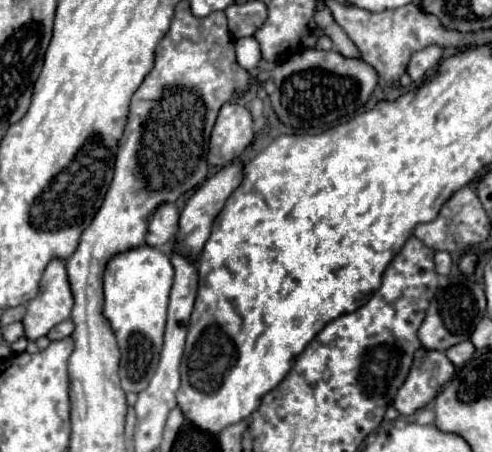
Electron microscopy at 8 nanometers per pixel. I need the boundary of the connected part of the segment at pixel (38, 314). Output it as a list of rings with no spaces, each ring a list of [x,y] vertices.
[[[55,257],[43,273],[39,295],[27,305],[27,315],[23,317],[27,339],[39,339],[47,335],[51,327],[71,317],[71,309],[73,293],[65,261]]]

